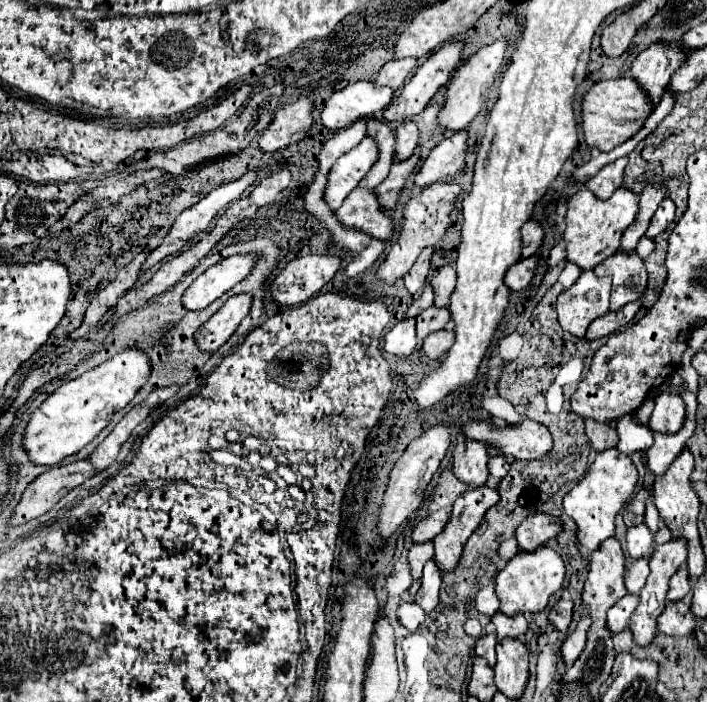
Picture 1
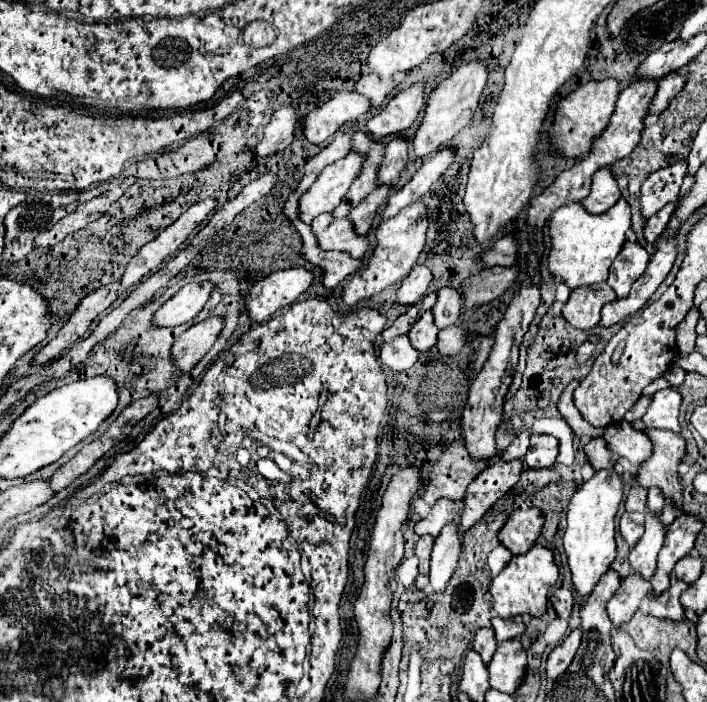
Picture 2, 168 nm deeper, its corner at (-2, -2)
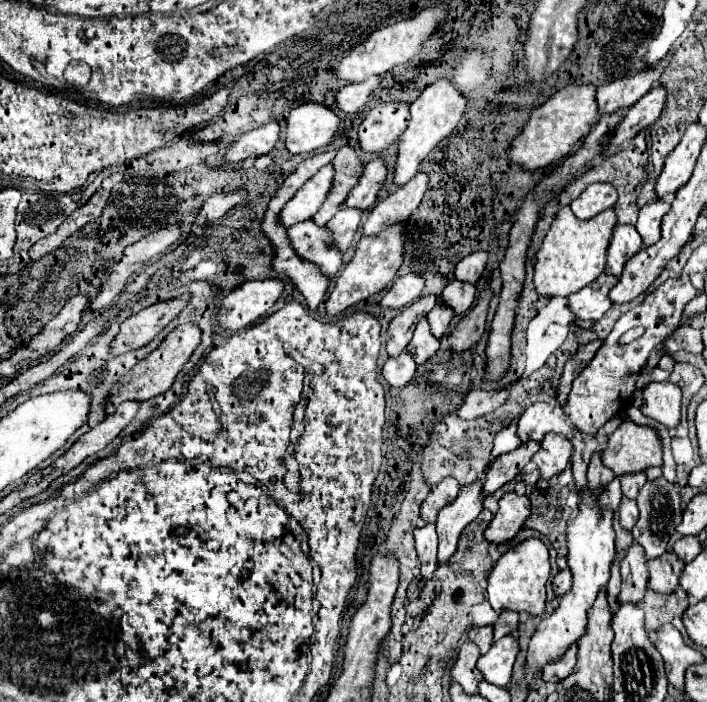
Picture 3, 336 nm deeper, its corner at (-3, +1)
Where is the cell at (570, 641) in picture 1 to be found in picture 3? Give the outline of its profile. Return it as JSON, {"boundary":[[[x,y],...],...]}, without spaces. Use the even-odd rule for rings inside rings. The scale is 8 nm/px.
{"boundary":[[[570,646],[570,650],[564,654],[564,660],[556,662],[556,664],[550,664],[544,668],[542,672],[542,678],[544,682],[560,682],[564,680],[566,676],[572,674],[574,666],[576,666],[576,656],[578,656],[578,646]]]}

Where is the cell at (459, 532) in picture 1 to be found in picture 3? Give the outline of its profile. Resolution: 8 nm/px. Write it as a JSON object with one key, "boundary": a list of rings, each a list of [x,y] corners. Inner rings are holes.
{"boundary":[[[526,442],[520,448],[516,448],[516,452],[508,452],[506,456],[498,456],[486,472],[486,480],[482,486],[484,494],[492,494],[494,490],[504,486],[506,482],[514,480],[514,476],[518,476],[522,472],[522,468],[530,462],[530,458],[538,450],[540,450],[538,442]]]}

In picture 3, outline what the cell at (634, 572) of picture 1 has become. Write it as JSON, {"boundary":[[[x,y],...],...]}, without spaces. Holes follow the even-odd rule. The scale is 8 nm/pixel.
{"boundary":[[[664,476],[648,480],[640,488],[636,502],[638,502],[638,508],[640,508],[640,518],[638,518],[638,522],[634,524],[634,528],[630,532],[634,536],[634,542],[640,544],[646,550],[646,558],[650,560],[650,558],[656,558],[656,556],[666,552],[672,532],[676,534],[676,526],[682,520],[682,506],[680,506],[678,484],[668,482]]]}

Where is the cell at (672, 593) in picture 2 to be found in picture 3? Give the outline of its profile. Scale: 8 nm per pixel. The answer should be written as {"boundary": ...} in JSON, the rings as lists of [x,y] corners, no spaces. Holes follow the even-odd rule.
{"boundary":[[[664,552],[656,560],[648,560],[648,572],[650,572],[648,588],[662,594],[674,592],[682,570],[684,570],[684,562],[674,552]]]}

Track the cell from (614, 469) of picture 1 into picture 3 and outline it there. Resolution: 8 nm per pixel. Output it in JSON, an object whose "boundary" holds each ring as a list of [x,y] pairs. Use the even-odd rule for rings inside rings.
{"boundary":[[[588,492],[582,498],[572,524],[568,526],[568,556],[566,558],[574,574],[572,588],[568,590],[568,594],[560,598],[560,606],[538,624],[534,636],[530,638],[526,668],[524,668],[526,672],[532,672],[532,674],[540,672],[544,666],[560,660],[564,652],[584,636],[586,622],[588,622],[586,614],[592,608],[598,592],[606,588],[610,580],[610,564],[616,556],[614,542],[616,542],[616,534],[612,530],[612,512],[604,510],[598,504],[598,494]]]}

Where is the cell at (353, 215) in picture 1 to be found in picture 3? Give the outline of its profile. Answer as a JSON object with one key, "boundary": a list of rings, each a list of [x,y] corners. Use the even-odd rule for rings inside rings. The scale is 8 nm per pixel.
{"boundary":[[[306,220],[294,224],[286,232],[294,252],[302,260],[320,266],[320,272],[324,272],[324,276],[328,278],[336,276],[342,266],[342,254],[332,244],[324,244],[324,236],[328,236],[324,226],[316,226],[312,220]]]}

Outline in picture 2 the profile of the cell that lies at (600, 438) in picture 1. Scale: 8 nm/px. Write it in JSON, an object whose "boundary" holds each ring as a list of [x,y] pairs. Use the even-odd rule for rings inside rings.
{"boundary":[[[595,437],[589,439],[589,443],[585,443],[585,453],[589,463],[599,471],[599,469],[613,469],[619,455],[607,449],[607,443],[603,437]]]}

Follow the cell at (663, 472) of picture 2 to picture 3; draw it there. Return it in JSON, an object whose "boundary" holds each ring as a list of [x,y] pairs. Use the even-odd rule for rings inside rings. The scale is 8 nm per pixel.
{"boundary":[[[622,422],[610,434],[602,450],[602,462],[616,476],[646,470],[646,466],[662,466],[662,444],[650,426]]]}

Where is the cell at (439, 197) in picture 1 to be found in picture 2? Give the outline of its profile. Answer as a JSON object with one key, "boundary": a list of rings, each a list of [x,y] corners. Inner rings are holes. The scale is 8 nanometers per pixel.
{"boundary":[[[423,201],[411,203],[411,207],[405,207],[399,211],[399,215],[383,221],[379,229],[375,231],[377,247],[373,251],[373,257],[369,259],[367,267],[359,273],[351,275],[351,279],[343,287],[343,301],[347,305],[355,305],[361,299],[369,299],[375,293],[381,293],[389,285],[401,281],[409,271],[413,269],[419,253],[425,247],[425,233],[427,233],[427,205]]]}

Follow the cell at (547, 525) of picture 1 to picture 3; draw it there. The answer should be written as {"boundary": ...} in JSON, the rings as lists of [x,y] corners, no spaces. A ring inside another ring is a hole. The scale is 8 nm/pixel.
{"boundary":[[[516,492],[504,494],[496,516],[484,530],[484,538],[494,544],[508,542],[510,538],[516,536],[516,532],[522,528],[522,524],[528,516],[530,516],[528,496],[518,496]]]}

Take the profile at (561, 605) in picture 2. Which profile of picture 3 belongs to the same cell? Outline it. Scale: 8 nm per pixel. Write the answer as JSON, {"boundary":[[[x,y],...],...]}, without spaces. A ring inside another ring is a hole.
{"boundary":[[[570,568],[560,570],[560,572],[552,578],[552,590],[554,590],[556,596],[566,594],[566,592],[570,590],[570,584],[572,584],[572,572],[570,572]]]}

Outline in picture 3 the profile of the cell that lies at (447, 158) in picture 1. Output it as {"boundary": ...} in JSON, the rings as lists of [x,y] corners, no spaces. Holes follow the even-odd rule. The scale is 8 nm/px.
{"boundary":[[[416,174],[416,178],[412,178],[408,184],[400,186],[388,198],[380,200],[366,214],[362,222],[362,234],[372,236],[382,232],[382,228],[388,228],[398,222],[406,222],[422,202],[426,186],[428,186],[428,174]]]}

